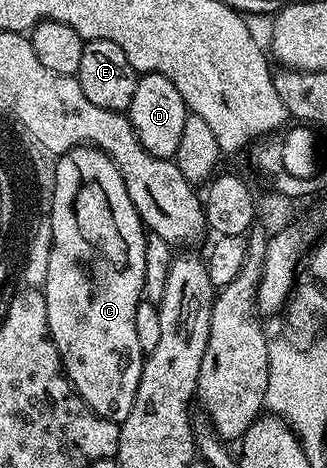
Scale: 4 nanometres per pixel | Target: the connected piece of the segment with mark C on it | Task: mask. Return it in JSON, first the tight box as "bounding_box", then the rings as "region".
{"bounding_box":[41,160,145,423],"region":[[[56,160],[53,165],[53,184],[49,189],[51,209],[51,254],[49,255],[49,275],[45,275],[45,283],[41,292],[47,304],[47,322],[53,343],[63,360],[63,372],[71,381],[71,388],[78,393],[84,403],[99,417],[116,423],[122,423],[133,411],[133,399],[137,399],[137,383],[141,383],[141,371],[145,355],[141,351],[141,343],[137,343],[137,326],[133,319],[137,315],[139,302],[144,300],[143,280],[145,279],[145,259],[137,259],[137,267],[127,271],[119,269],[117,273],[103,273],[105,279],[91,279],[87,271],[73,271],[77,265],[69,265],[71,259],[65,247],[71,243],[77,245],[77,227],[71,215],[71,199],[75,191],[75,163]]]}

